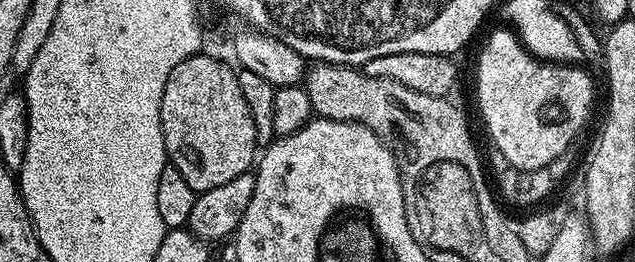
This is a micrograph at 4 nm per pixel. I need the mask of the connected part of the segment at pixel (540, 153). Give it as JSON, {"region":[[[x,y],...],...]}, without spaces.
{"region":[[[504,27],[489,33],[479,52],[479,65],[475,68],[475,92],[479,95],[483,124],[496,150],[522,173],[547,166],[559,156],[568,155],[567,147],[574,142],[575,135],[586,126],[591,116],[595,84],[589,73],[582,72],[582,67],[536,58],[510,27]]]}

